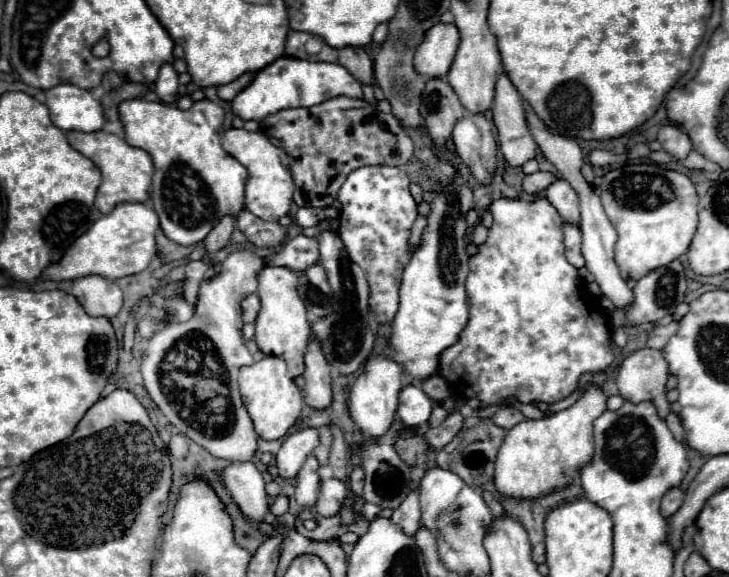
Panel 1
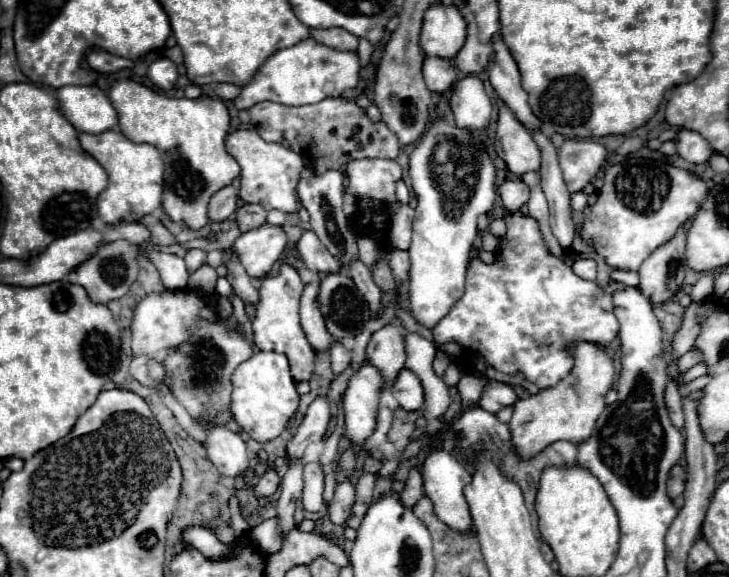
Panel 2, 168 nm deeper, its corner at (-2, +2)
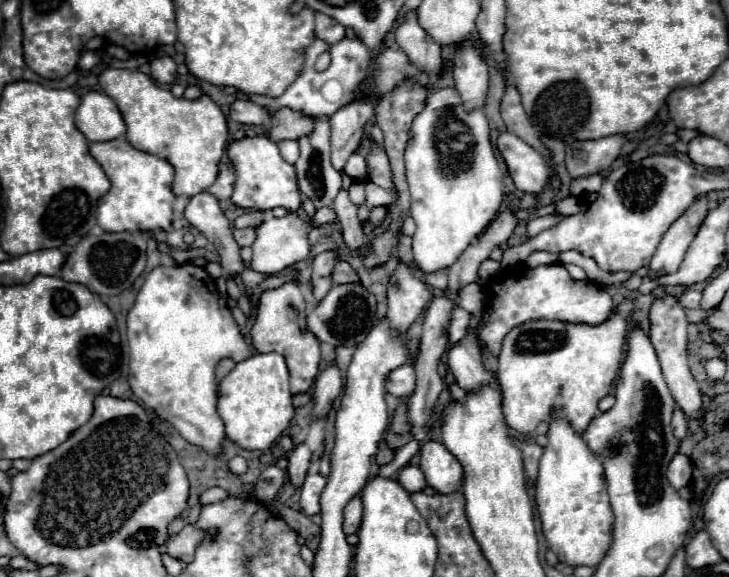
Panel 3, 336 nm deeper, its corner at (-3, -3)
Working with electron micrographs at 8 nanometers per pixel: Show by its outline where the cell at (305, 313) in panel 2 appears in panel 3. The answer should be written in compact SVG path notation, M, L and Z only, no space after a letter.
M325 251L321 255L317 255L313 259L313 277L311 277L311 285L313 285L313 297L315 297L315 305L327 295L327 291L331 289L331 271L333 271L333 263L335 257L333 253Z

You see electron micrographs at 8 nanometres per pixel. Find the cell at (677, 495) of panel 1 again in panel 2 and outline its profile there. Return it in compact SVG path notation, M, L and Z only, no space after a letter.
M676 464L668 476L668 496L670 498L680 496L684 492L684 484L686 484L686 470L680 464Z

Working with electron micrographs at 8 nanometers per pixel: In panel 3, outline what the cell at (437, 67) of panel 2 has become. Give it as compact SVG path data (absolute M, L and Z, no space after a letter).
M407 13L405 21L397 25L395 39L415 69L427 75L441 75L445 67L441 47L419 27L415 13Z

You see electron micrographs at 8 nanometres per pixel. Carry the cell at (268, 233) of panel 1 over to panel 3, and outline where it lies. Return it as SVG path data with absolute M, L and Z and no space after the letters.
M255 227L235 229L235 231L233 231L233 235L235 235L235 241L239 243L239 247L245 247L245 245L253 245L253 241L255 241Z

